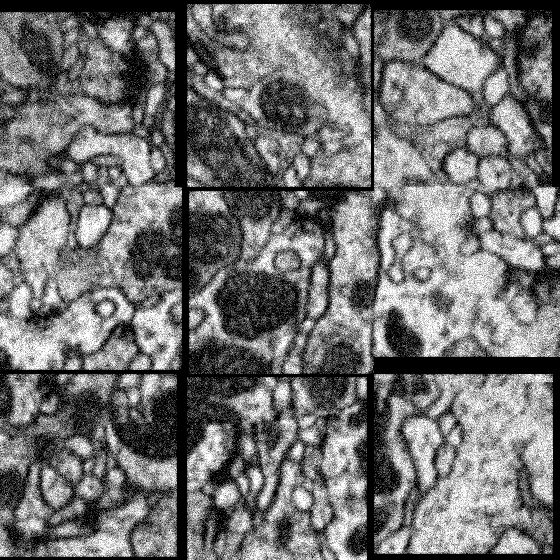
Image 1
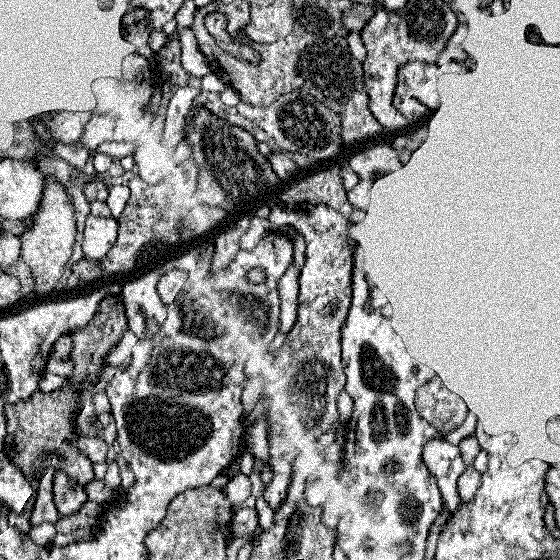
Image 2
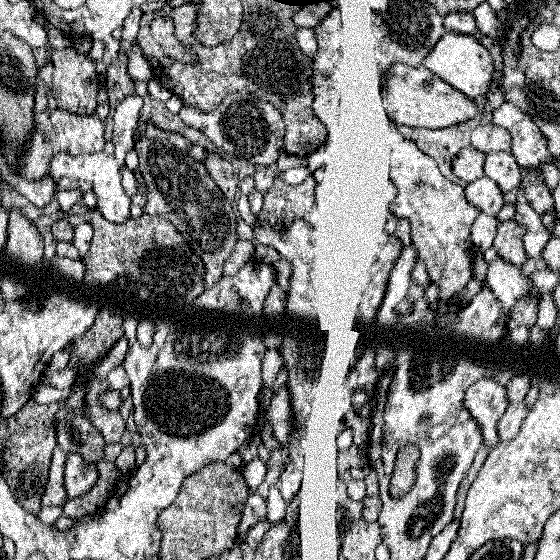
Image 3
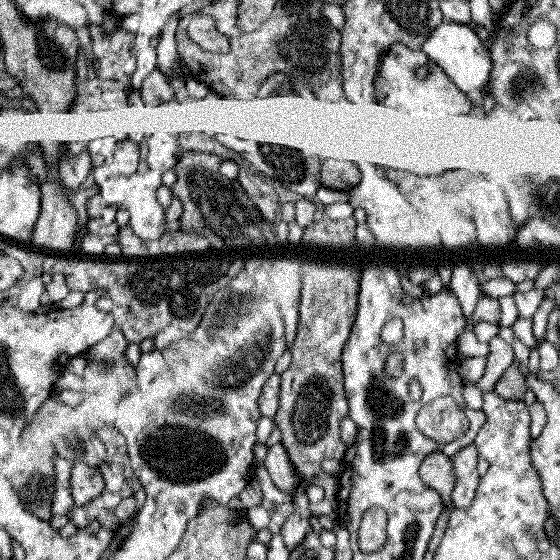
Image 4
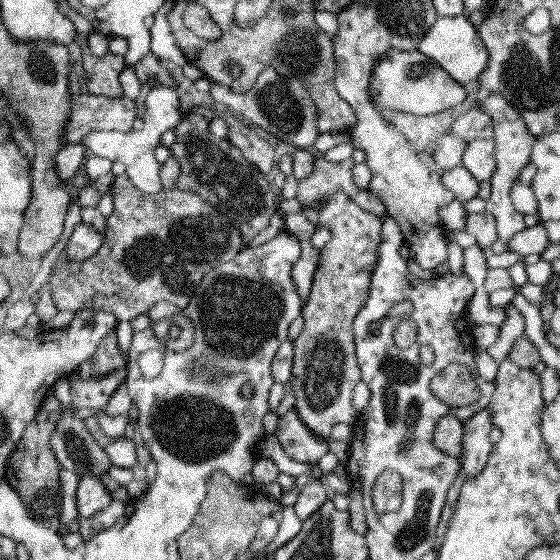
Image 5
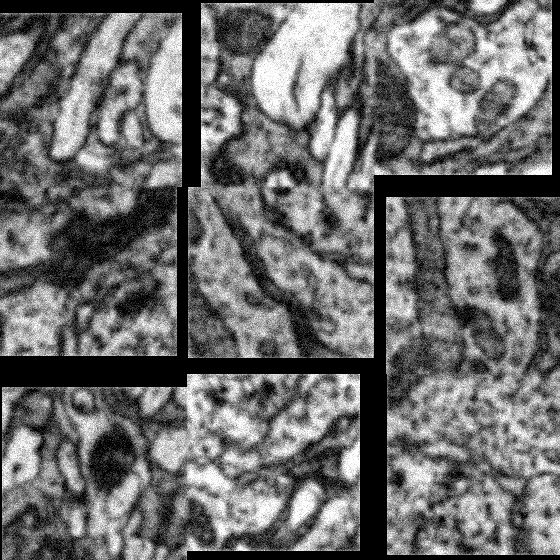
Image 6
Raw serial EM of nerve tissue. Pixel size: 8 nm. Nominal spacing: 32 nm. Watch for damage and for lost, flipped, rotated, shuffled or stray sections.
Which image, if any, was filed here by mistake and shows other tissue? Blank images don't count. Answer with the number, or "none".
6

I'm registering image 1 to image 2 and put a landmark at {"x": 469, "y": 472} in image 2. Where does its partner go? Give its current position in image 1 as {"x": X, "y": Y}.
{"x": 445, "y": 444}

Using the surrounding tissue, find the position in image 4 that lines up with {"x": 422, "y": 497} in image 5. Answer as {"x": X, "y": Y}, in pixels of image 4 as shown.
{"x": 410, "y": 533}

